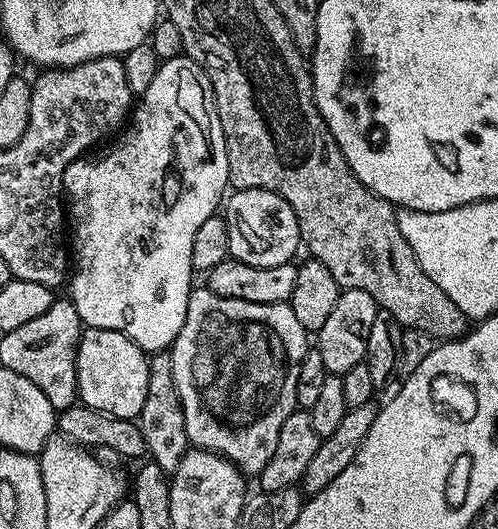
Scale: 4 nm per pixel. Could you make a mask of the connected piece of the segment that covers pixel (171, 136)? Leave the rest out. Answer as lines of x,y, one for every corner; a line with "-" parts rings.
184,53
164,60
147,93
139,96
131,122
116,140
118,143
102,159
82,157
67,165
61,182
64,194
73,195
71,259
75,266
67,283
68,298
73,300
85,327
123,333
146,353
168,352
175,337
179,337
183,317
187,317
189,292
195,287
191,244
199,225
218,210
213,203
213,187
205,187
205,183
177,183
177,179
197,179
197,175
205,175
205,171
201,171
201,151
185,151
185,147
181,147
181,143
189,143
189,139
201,139
201,131
197,131
201,87
197,87
197,83
201,83
204,75
205,68

